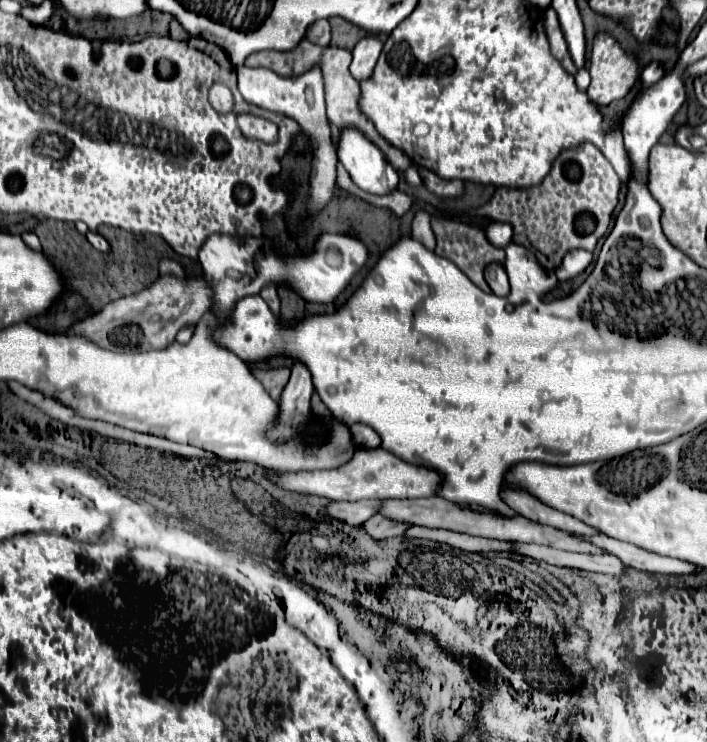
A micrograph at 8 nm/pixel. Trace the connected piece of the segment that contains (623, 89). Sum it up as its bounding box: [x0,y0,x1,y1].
[588,34,638,106]

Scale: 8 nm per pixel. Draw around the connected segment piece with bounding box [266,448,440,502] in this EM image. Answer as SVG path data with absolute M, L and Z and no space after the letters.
M358 448L352 460L334 470L316 470L316 472L266 472L272 482L276 482L284 490L300 492L300 494L316 494L330 500L364 500L364 498L422 498L436 496L440 488L440 474L426 466L414 466L388 450L382 448Z

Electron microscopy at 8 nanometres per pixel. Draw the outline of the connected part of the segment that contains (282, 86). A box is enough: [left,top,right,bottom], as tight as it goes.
[238,68,336,216]

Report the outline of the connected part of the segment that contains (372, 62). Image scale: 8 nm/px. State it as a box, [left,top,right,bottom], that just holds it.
[350,38,382,82]

